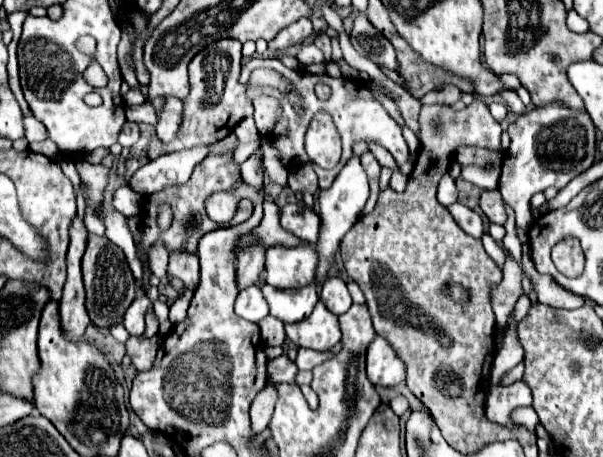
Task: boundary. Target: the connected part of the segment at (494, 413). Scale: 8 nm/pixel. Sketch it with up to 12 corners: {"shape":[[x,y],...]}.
{"shape":[[519,380],[490,386],[485,401],[489,420],[515,426],[509,414],[531,406],[531,390]]}

